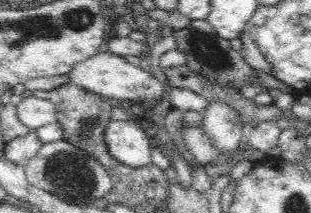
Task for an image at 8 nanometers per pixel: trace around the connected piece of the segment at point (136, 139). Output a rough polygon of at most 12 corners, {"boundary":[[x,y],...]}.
{"boundary":[[129,115],[111,119],[109,155],[139,169],[152,163],[150,136]]}

